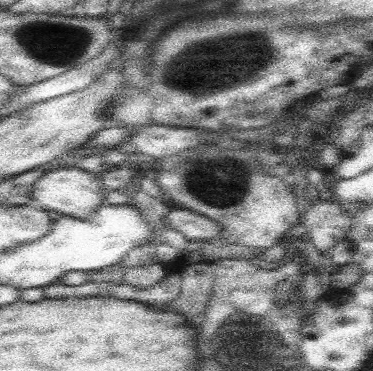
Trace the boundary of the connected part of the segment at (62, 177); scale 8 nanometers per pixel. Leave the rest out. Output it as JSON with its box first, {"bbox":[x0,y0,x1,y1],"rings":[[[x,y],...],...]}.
{"bbox":[31,165,105,219],"rings":[[[78,165],[52,169],[41,175],[31,189],[33,204],[45,210],[52,210],[63,216],[87,219],[103,203],[105,189],[101,176],[83,171]]]}

